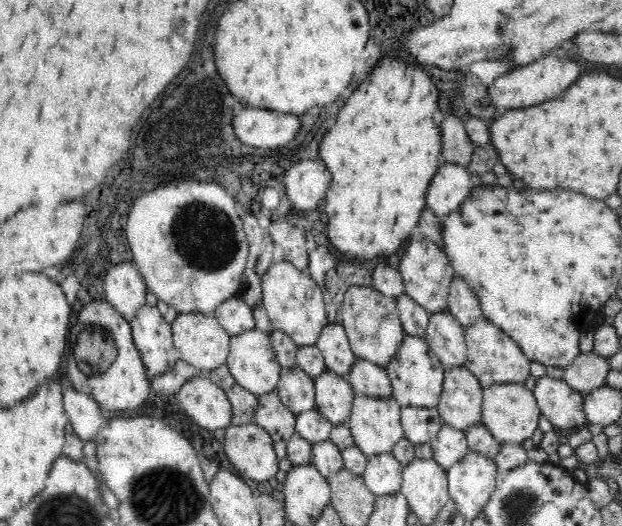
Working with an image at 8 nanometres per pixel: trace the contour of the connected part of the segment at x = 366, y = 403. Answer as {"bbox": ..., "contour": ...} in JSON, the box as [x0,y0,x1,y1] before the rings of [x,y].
{"bbox":[348,395,404,457],"contour":[[[355,395],[351,417],[348,422],[355,445],[368,457],[391,453],[393,446],[404,437],[401,425],[401,410],[402,407],[396,402],[395,397],[383,398]]]}

